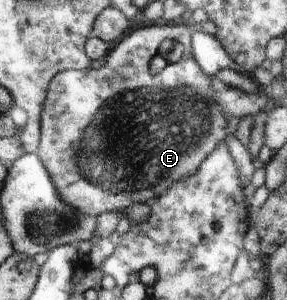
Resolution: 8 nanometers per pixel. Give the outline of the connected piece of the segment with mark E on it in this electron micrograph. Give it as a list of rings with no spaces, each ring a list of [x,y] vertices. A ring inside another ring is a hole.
[[[187,22],[143,26],[143,30],[133,30],[121,38],[99,70],[65,69],[51,79],[40,116],[37,154],[54,178],[63,200],[81,214],[97,216],[101,212],[125,210],[133,202],[147,202],[155,194],[163,192],[167,184],[195,172],[195,168],[199,168],[217,144],[226,140],[223,90],[215,78],[199,68],[191,54],[193,29]],[[166,39],[183,44],[183,55],[176,63],[167,62],[161,74],[151,74],[151,58],[159,52],[161,42]],[[213,92],[221,92],[219,106]]]

